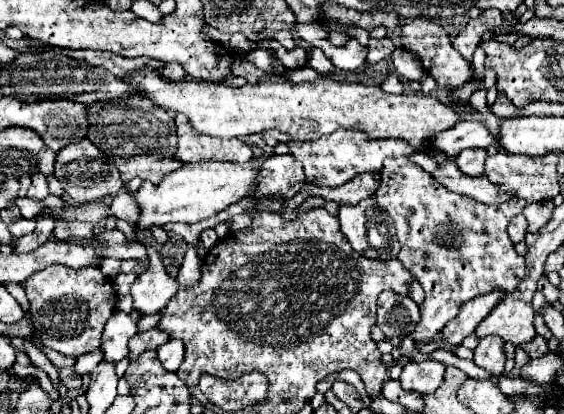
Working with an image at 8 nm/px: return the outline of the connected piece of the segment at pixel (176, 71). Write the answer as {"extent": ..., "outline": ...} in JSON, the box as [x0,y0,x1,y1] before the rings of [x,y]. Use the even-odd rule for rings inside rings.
{"extent":[161,63,187,79],"outline":[[[167,63],[167,65],[161,69],[161,75],[169,77],[169,79],[183,79],[187,73],[185,73],[185,69],[183,69],[179,63]]]}

